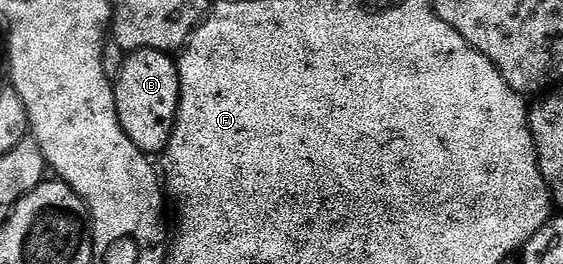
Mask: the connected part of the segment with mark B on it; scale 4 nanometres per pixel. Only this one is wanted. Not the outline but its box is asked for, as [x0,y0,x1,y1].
[113,50,179,155]

